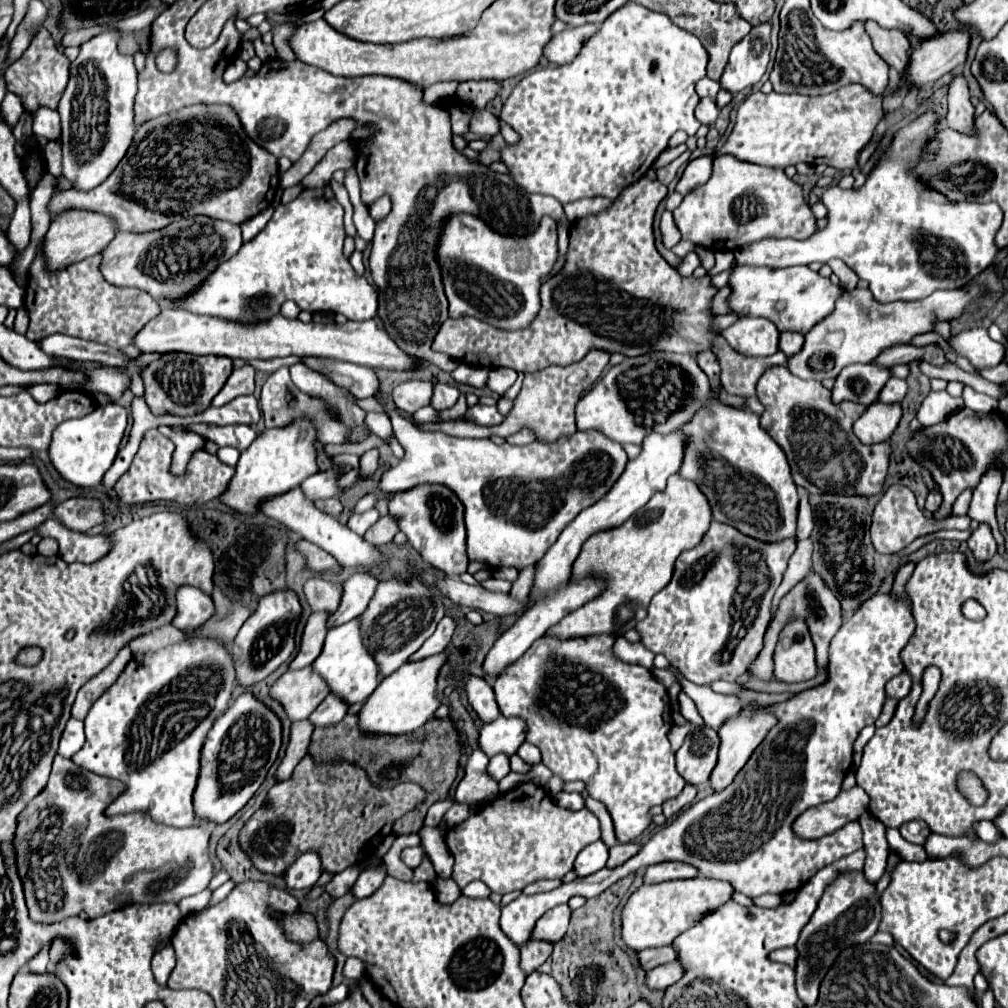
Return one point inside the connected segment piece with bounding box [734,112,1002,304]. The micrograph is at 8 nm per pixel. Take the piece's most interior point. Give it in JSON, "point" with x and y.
{"point":[907,242]}

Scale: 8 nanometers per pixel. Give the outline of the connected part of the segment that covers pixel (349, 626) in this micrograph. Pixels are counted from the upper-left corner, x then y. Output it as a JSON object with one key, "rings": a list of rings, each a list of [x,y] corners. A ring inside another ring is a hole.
{"rings":[[[354,618],[346,624],[330,628],[330,632],[326,636],[326,642],[324,642],[324,650],[314,660],[312,666],[328,682],[330,692],[338,694],[348,704],[364,702],[374,692],[374,688],[378,686],[378,664],[376,664],[372,652],[362,642],[360,618]]]}

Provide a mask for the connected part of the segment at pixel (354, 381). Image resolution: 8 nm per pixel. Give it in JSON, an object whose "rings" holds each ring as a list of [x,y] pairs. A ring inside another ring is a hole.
{"rings":[[[300,358],[302,364],[306,364],[310,370],[320,372],[322,376],[328,376],[336,386],[348,390],[356,398],[370,398],[374,392],[378,392],[380,384],[372,368],[364,368],[358,364],[348,364],[340,360],[328,360],[328,358]]]}

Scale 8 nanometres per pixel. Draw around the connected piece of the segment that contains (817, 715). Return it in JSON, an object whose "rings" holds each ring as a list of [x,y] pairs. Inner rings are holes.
{"rings":[[[886,594],[872,596],[834,636],[830,648],[830,678],[816,688],[796,694],[788,702],[772,706],[778,724],[754,750],[730,786],[674,816],[664,830],[656,832],[652,840],[622,866],[612,870],[602,868],[592,876],[560,884],[550,892],[534,896],[520,894],[502,906],[502,932],[516,946],[522,946],[530,940],[536,920],[550,908],[568,902],[572,896],[594,898],[630,872],[666,860],[692,864],[700,870],[700,876],[728,880],[736,892],[756,898],[768,892],[794,892],[824,866],[860,850],[862,830],[858,821],[816,840],[798,838],[792,830],[792,822],[808,808],[828,802],[840,792],[844,774],[852,764],[854,740],[864,726],[880,716],[886,698],[884,684],[904,670],[900,650],[914,632],[910,610],[910,602],[896,602]],[[750,786],[752,806],[748,802]]]}

